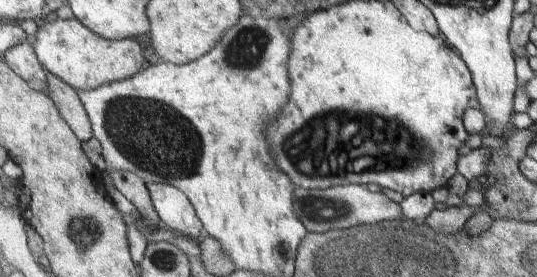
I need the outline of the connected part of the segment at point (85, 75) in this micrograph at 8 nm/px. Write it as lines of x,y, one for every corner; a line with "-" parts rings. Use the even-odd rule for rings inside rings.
75,17
43,23
37,28
33,44
34,51
45,69
76,90
98,89
100,85
128,79
148,65
144,49
136,39
104,38

